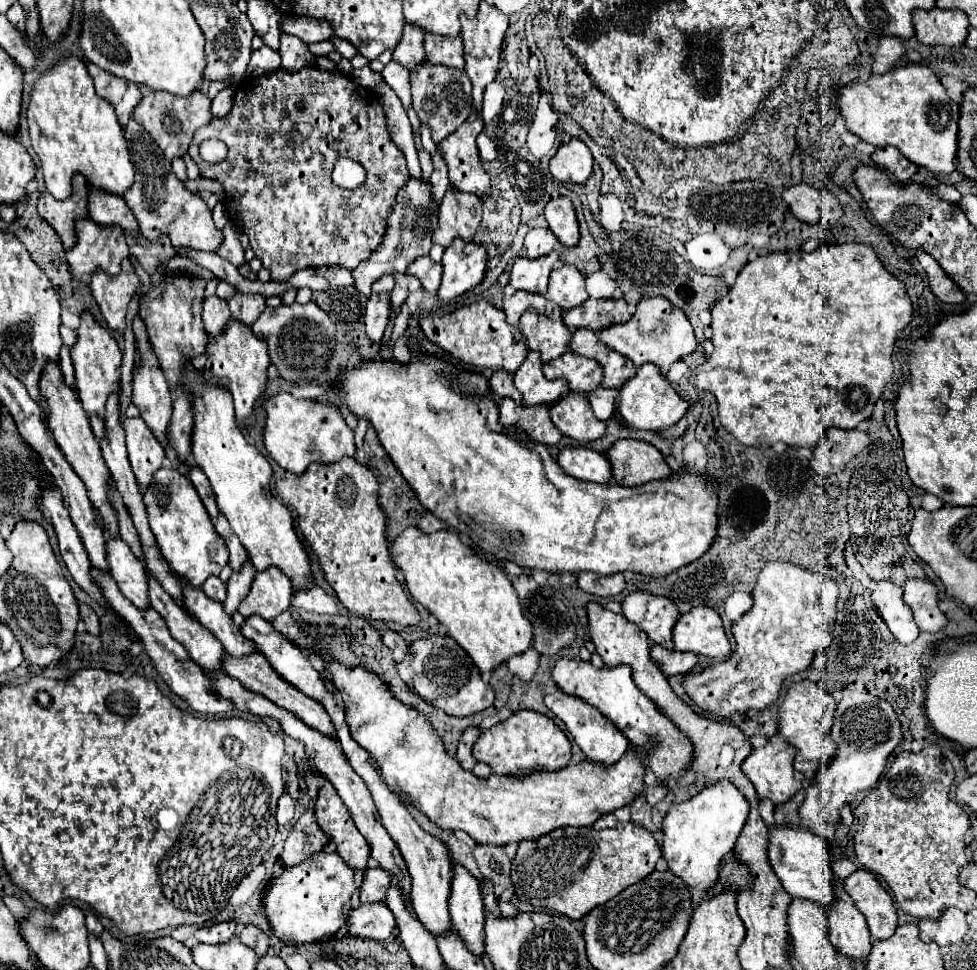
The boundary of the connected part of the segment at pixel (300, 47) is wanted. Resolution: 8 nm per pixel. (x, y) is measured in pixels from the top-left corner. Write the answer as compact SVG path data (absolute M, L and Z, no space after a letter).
M281 34L279 54L283 60L281 68L285 68L289 72L303 70L305 66L315 66L315 56L307 50L307 44L289 34Z

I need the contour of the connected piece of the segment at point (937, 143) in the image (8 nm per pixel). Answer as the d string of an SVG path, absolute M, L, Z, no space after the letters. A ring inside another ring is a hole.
M919 64L897 66L887 74L873 74L863 82L851 82L837 88L837 110L845 118L845 126L849 132L859 136L861 140L881 148L881 146L895 146L901 154L911 160L913 164L927 168L935 176L951 174L955 170L957 158L957 122L959 122L959 106L947 96L945 88L941 86L939 78L927 68Z

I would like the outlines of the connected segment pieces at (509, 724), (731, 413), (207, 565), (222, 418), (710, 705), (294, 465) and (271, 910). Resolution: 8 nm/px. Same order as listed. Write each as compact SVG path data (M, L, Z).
M519 710L513 712L507 720L485 730L473 746L473 756L479 762L489 764L495 774L527 776L531 772L553 772L567 766L571 760L571 742L545 714L533 710Z
M821 244L813 252L803 252L803 250L785 250L785 252L771 252L767 256L757 256L753 262L749 262L733 288L729 288L729 294L721 298L713 310L713 354L707 358L703 366L695 370L695 384L701 390L707 390L715 394L717 404L719 404L719 420L721 424L745 446L761 446L761 444L775 444L775 442L785 442L787 446L807 446L815 448L825 430L831 426L845 428L857 428L859 422L871 418L875 402L881 398L885 384L893 376L893 364L891 364L891 354L893 346L897 340L897 332L903 330L911 322L911 300L905 292L905 284L899 282L893 274L889 274L875 252L865 246L865 244Z
M173 468L157 470L143 494L143 502L147 506L149 526L157 538L157 546L179 578L193 588L201 588L209 576L219 576L221 568L229 562L229 552L187 476L177 474Z
M189 370L189 378L183 382L183 388L189 388L193 394L197 394L197 402L193 402L195 430L191 452L195 464L207 474L213 486L221 514L229 520L231 530L239 536L257 572L277 566L289 578L293 590L301 590L313 576L309 556L293 528L291 512L269 490L269 480L273 474L271 464L255 446L245 440L237 428L233 418L233 398L229 398L229 392L221 390L213 378L201 382L201 376L195 370Z
M781 560L765 564L751 592L751 610L731 626L737 650L721 664L685 676L683 686L687 694L705 712L721 718L733 712L763 710L773 704L779 698L783 682L799 670L805 670L813 654L825 651L833 642L837 594L837 584L829 576Z
M277 392L269 400L265 400L263 408L267 412L263 432L265 448L271 458L287 472L301 476L313 462L333 464L339 462L343 456L355 458L353 430L345 424L345 418L335 404L295 398L291 392Z
M317 852L305 862L285 868L283 874L273 880L273 886L263 900L265 916L273 934L289 946L313 944L323 938L331 938L345 924L351 910L349 898L357 888L353 874L353 868L345 866L337 852Z

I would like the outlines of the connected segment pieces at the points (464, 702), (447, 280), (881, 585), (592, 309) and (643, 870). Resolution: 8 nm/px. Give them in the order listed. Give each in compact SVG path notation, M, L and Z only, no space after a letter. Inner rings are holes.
M429 636L413 642L405 660L397 664L397 672L415 694L449 716L469 716L493 704L493 688L481 674L477 674L477 670L473 670L473 662L469 662L465 650L461 650L449 636Z
M453 242L453 246L445 250L441 264L443 280L437 296L439 300L449 302L475 288L483 280L487 266L485 246L477 246L475 242L469 242L469 246L465 246L463 242Z
M885 580L877 582L875 590L871 592L871 600L883 622L889 626L889 630L901 644L911 644L919 636L919 628L913 620L913 612L903 602L901 586Z
M587 300L579 308L571 308L563 314L565 326L573 332L577 328L589 328L599 332L603 328L623 324L631 318L629 306L625 300Z
M607 814L587 828L557 828L541 836L539 840L519 842L519 850L511 862L511 884L521 902L559 912L569 920L581 920L595 906L605 904L607 900L623 892L627 886L649 876L655 870L659 858L661 848L649 830L633 822L619 822L615 814Z

